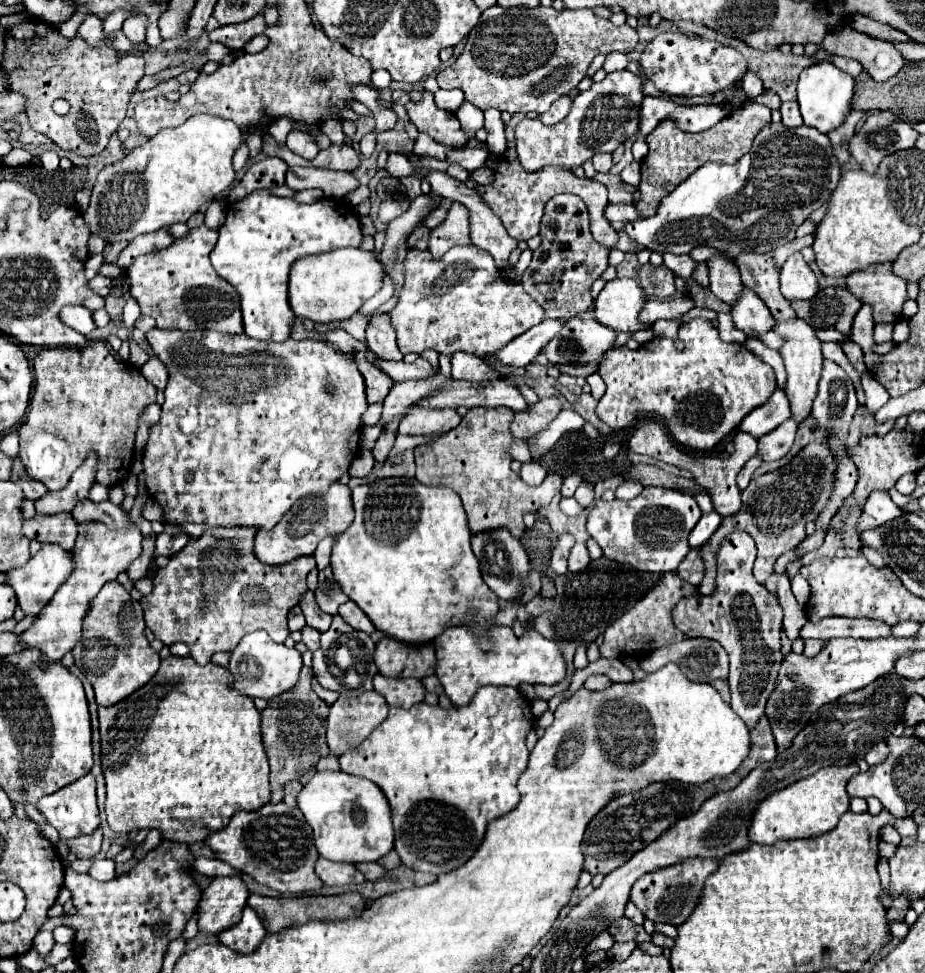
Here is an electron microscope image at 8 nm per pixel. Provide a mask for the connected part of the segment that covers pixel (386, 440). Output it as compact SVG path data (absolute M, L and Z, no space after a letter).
M387 430L379 436L379 440L377 440L375 448L373 448L375 460L385 460L387 458L387 454L391 452L391 448L395 444L395 438L397 438L397 432L387 432Z

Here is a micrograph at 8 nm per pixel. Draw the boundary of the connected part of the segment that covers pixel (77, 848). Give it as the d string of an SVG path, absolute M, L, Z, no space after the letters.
M101 827L97 828L93 834L83 835L67 842L67 846L71 848L71 852L77 858L93 858L97 856L101 850L103 841L103 831Z

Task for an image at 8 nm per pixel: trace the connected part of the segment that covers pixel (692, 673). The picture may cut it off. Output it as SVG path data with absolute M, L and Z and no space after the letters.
M683 638L677 644L657 648L641 658L641 668L649 674L667 662L679 664L681 672L695 682L727 678L729 674L729 656L725 648L707 638Z

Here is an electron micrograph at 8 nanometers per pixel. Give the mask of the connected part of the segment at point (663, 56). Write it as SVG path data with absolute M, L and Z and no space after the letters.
M681 30L657 34L647 48L639 54L639 66L647 80L663 94L677 94L683 98L709 96L727 90L741 82L747 72L747 60L735 48L723 46L717 40L707 40L703 36L691 36Z

